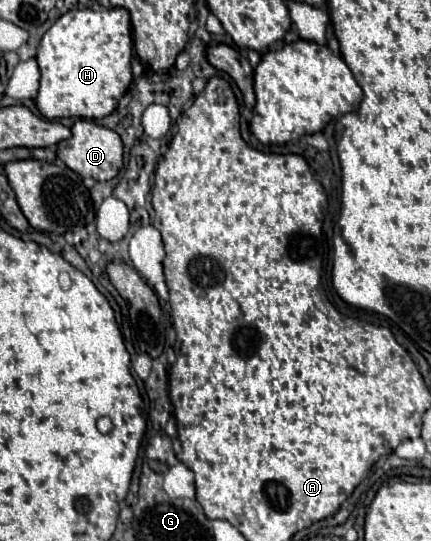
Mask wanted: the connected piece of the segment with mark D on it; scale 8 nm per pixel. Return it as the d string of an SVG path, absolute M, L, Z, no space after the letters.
M79 119L73 127L71 127L71 139L61 141L57 145L57 157L75 173L79 173L81 177L93 177L95 181L109 181L113 177L117 177L117 173L123 167L123 143L121 137L107 129L97 125L95 121L87 121L87 119Z

